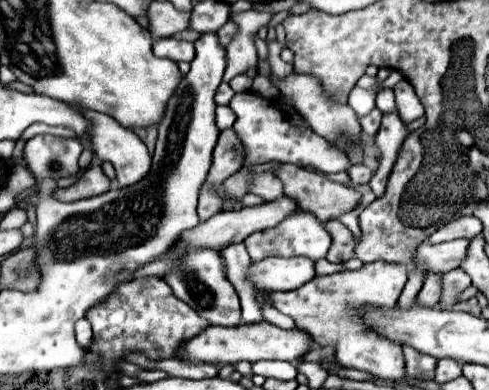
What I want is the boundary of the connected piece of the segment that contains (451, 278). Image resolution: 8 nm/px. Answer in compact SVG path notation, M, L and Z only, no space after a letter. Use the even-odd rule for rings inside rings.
M452 269L442 275L442 297L440 297L440 309L450 309L458 303L460 293L470 287L470 277L462 269Z

